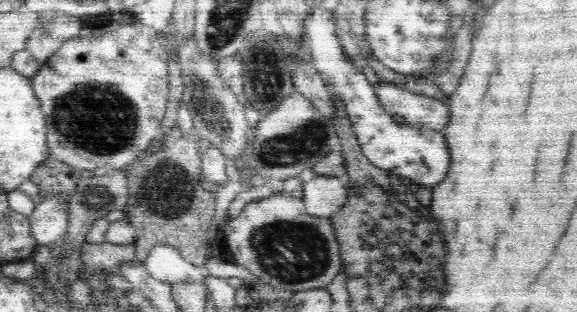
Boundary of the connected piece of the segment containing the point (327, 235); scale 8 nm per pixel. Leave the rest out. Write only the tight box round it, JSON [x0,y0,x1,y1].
[218,192,342,293]

